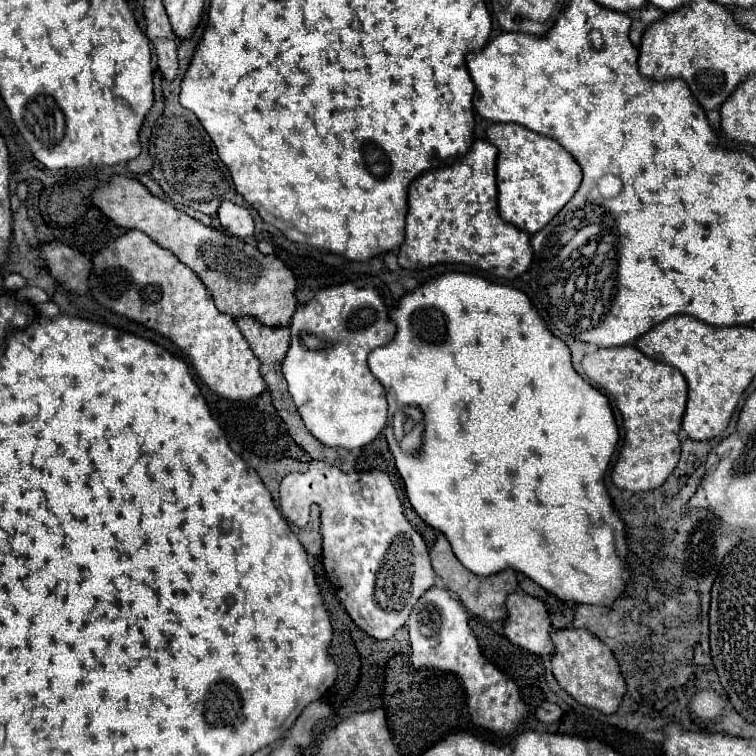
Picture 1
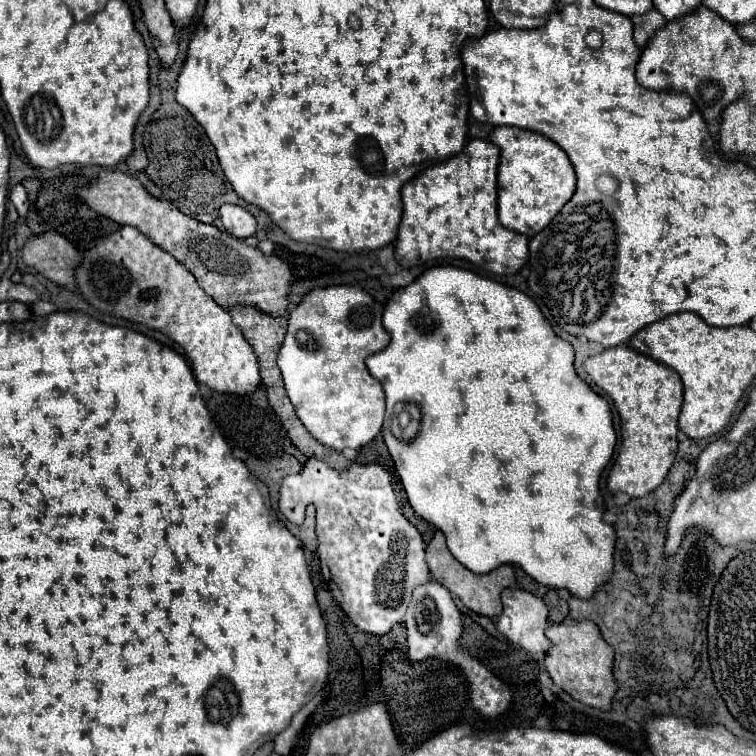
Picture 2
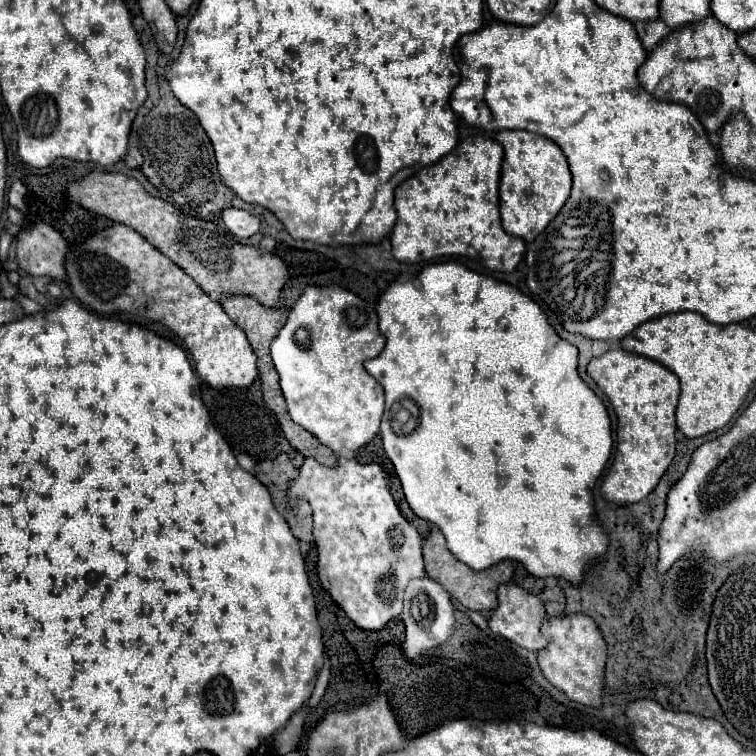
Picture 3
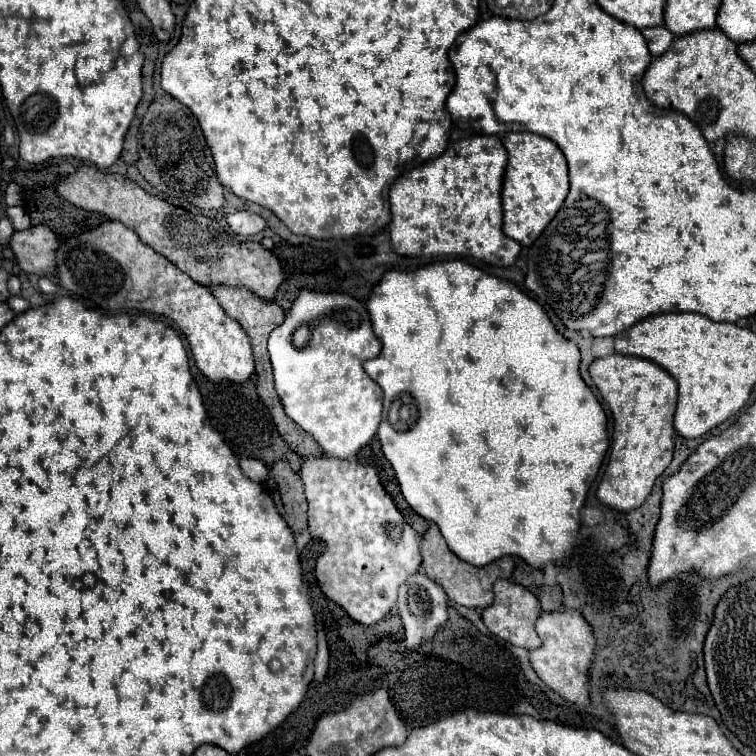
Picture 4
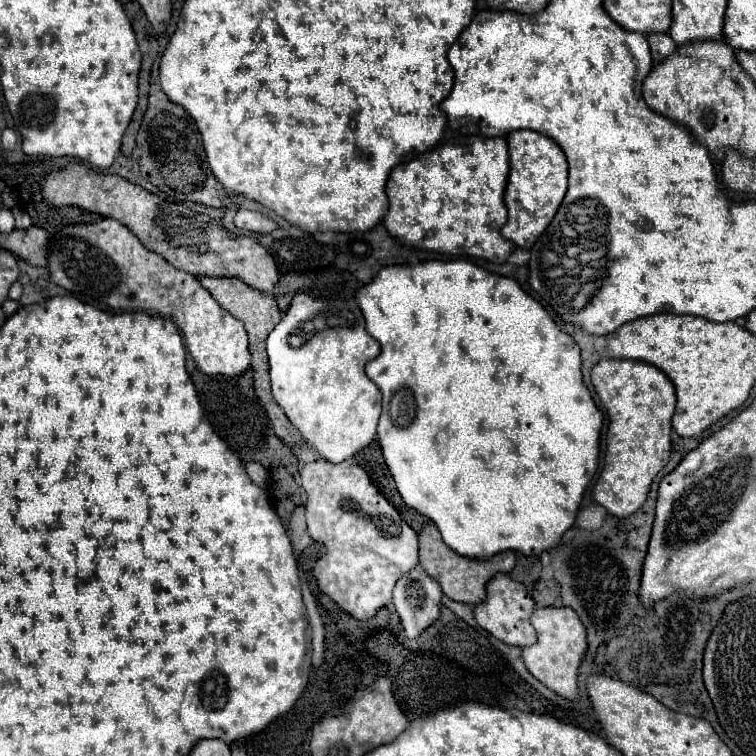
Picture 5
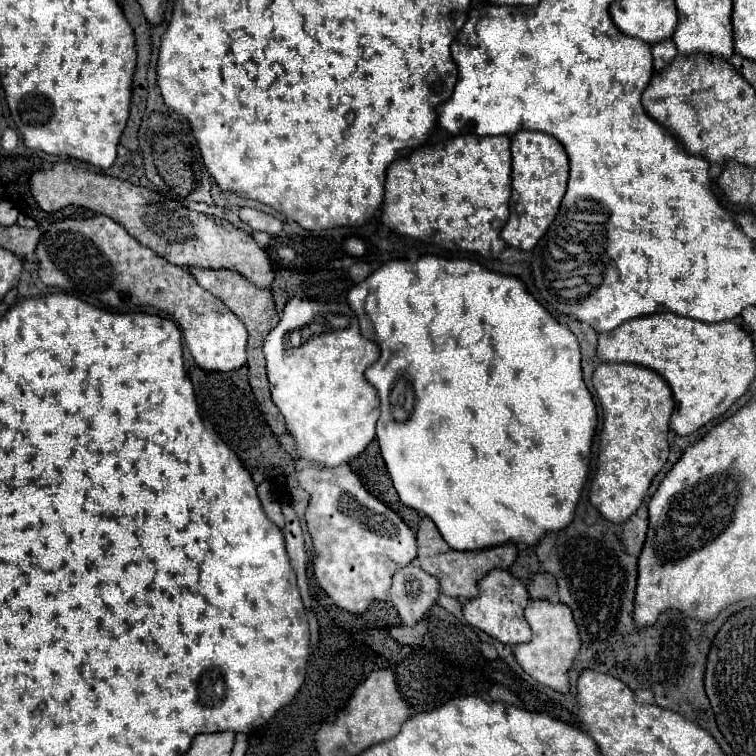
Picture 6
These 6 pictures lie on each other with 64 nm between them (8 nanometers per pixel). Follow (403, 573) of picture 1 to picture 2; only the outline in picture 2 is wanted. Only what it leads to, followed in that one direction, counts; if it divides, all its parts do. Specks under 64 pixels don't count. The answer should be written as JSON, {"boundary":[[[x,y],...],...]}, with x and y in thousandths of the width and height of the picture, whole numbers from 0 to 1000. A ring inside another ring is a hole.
{"boundary":[[[407,606],[407,611],[402,614],[402,622],[394,624],[394,627],[386,627],[386,630],[378,630],[370,640],[370,677],[378,683],[378,672],[386,672],[386,669],[405,669],[405,667],[415,667],[418,669],[418,706],[421,706],[421,738],[423,738],[423,754],[426,754],[426,762],[429,767],[434,770],[437,775],[437,783],[439,788],[447,794],[447,799],[452,802],[452,807],[460,812],[460,817],[481,836],[487,839],[495,839],[495,841],[505,841],[505,839],[513,839],[519,833],[521,825],[529,825],[537,815],[537,804],[540,804],[540,794],[545,788],[545,778],[561,772],[561,770],[569,770],[571,762],[569,762],[569,751],[563,746],[563,735],[561,735],[561,728],[563,728],[563,720],[556,709],[556,704],[534,685],[534,680],[529,677],[529,669],[524,664],[524,653],[519,648],[519,640],[516,640],[516,630],[513,624],[500,616],[500,614],[484,614],[484,616],[476,616],[476,614],[466,614],[460,622],[442,622],[437,619],[434,614],[429,614],[426,608],[421,606]]]}

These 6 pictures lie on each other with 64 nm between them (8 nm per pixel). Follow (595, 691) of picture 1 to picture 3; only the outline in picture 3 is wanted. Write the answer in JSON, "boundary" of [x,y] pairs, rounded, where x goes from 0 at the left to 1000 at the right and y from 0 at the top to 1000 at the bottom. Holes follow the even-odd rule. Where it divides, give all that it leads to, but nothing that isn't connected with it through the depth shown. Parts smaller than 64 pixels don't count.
{"boundary":[[[775,812],[725,817],[717,825],[717,841],[725,847],[725,854],[712,862],[712,878],[722,899],[743,913],[754,926],[794,937],[804,860],[788,823]]]}

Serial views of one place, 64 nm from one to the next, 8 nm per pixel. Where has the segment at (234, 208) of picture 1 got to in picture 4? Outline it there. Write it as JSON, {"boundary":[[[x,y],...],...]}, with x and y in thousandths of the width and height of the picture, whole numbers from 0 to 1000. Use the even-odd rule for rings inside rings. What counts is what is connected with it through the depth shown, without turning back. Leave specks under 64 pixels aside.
{"boundary":[[[325,278],[299,283],[299,294],[310,304],[310,310],[317,310],[317,312],[336,312],[352,302],[349,288],[344,288],[341,283],[325,280]]]}

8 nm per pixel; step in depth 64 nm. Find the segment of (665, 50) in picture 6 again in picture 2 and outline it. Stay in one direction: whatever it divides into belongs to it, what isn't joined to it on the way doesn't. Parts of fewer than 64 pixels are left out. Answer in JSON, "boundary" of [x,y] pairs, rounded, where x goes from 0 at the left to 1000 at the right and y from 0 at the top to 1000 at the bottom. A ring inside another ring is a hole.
{"boundary":[[[868,13],[854,16],[852,21],[836,21],[833,26],[836,26],[836,32],[839,32],[839,56],[841,56],[847,63],[852,63],[854,56],[860,53],[860,48],[862,48],[870,37],[876,37],[876,34],[881,32],[878,21],[873,21],[873,16],[868,16]]]}

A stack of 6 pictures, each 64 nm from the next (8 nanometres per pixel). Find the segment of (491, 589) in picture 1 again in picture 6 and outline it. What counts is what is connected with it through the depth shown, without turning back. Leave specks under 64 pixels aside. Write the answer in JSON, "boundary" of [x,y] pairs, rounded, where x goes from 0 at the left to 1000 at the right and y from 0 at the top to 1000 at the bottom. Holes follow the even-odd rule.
{"boundary":[[[569,685],[556,688],[556,698],[553,698],[553,741],[556,741],[556,751],[561,757],[571,759],[574,765],[579,765],[582,780],[590,788],[598,788],[598,791],[606,791],[606,794],[630,791],[632,788],[632,767],[638,767],[651,751],[672,754],[680,746],[683,733],[685,730],[683,730],[680,720],[667,720],[667,722],[632,728],[632,730],[603,730],[587,717],[587,712],[582,709],[577,693]]]}

